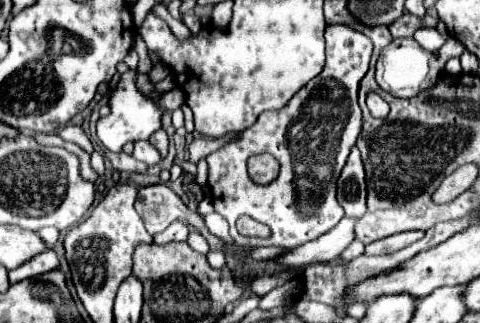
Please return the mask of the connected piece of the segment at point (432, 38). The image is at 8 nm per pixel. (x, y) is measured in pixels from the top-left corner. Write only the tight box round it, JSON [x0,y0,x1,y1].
[413,25,445,51]

